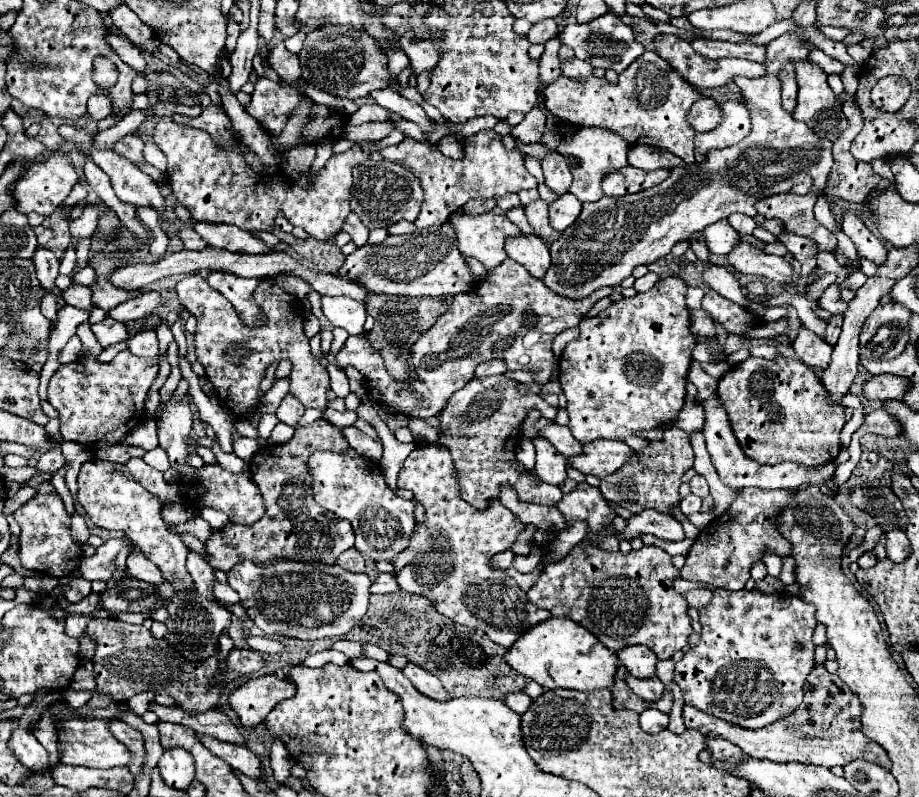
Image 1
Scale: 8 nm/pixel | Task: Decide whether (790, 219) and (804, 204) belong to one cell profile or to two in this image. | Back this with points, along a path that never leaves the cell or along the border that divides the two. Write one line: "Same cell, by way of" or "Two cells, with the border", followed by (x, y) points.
Same cell, by way of (792, 208)

